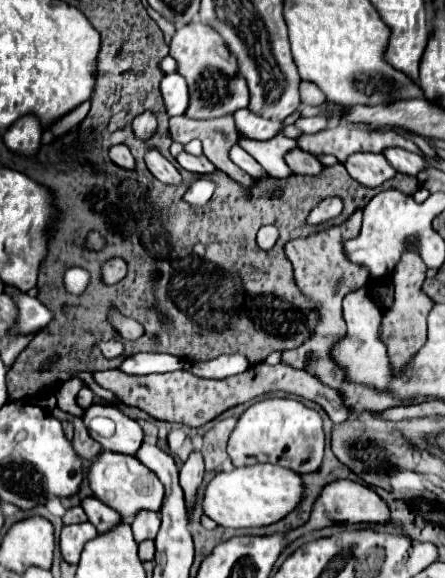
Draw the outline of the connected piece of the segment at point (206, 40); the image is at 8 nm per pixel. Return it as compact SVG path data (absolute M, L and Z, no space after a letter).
M189 22L175 30L171 38L171 52L179 62L179 74L183 74L191 86L191 110L185 116L195 120L217 118L233 114L249 104L249 90L241 76L237 76L235 56L229 52L223 38L203 22Z

